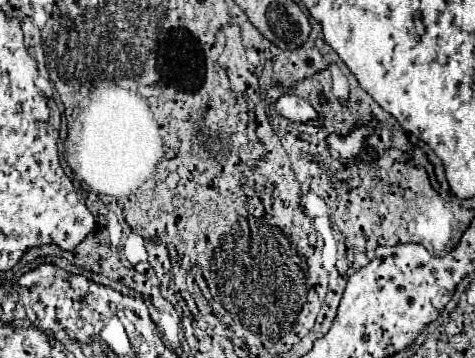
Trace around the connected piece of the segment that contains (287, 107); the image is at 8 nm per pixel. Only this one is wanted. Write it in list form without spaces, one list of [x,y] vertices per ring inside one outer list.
[[[282,95],[276,103],[276,111],[288,121],[296,121],[296,123],[310,123],[322,119],[322,115],[318,115],[318,111],[298,95]]]

